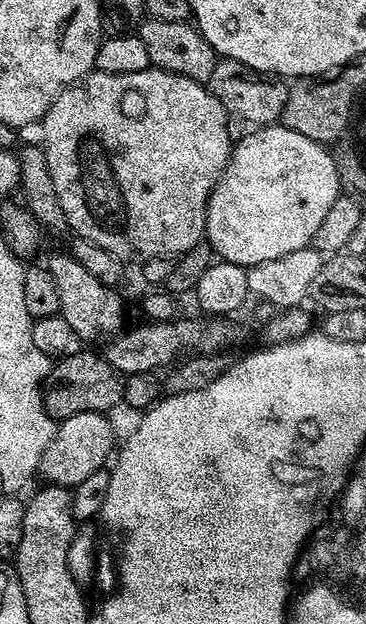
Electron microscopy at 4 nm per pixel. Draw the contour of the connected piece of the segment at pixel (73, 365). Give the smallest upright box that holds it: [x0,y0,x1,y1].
[44,351,124,419]

